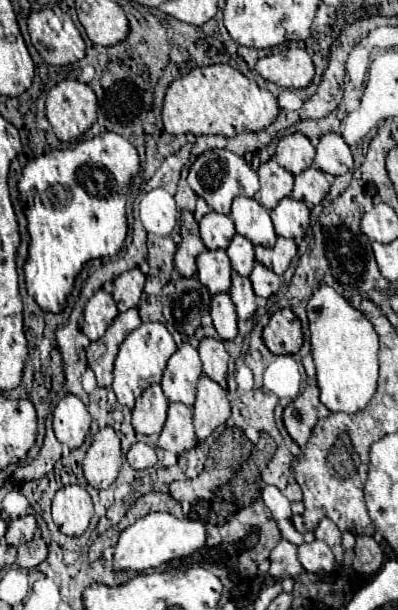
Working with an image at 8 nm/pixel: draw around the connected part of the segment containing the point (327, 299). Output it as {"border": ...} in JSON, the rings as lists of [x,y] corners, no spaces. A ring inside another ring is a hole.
{"border":[[[322,285],[308,301],[310,345],[318,373],[320,401],[330,411],[356,413],[368,405],[378,381],[378,335],[370,321],[332,287]]]}

